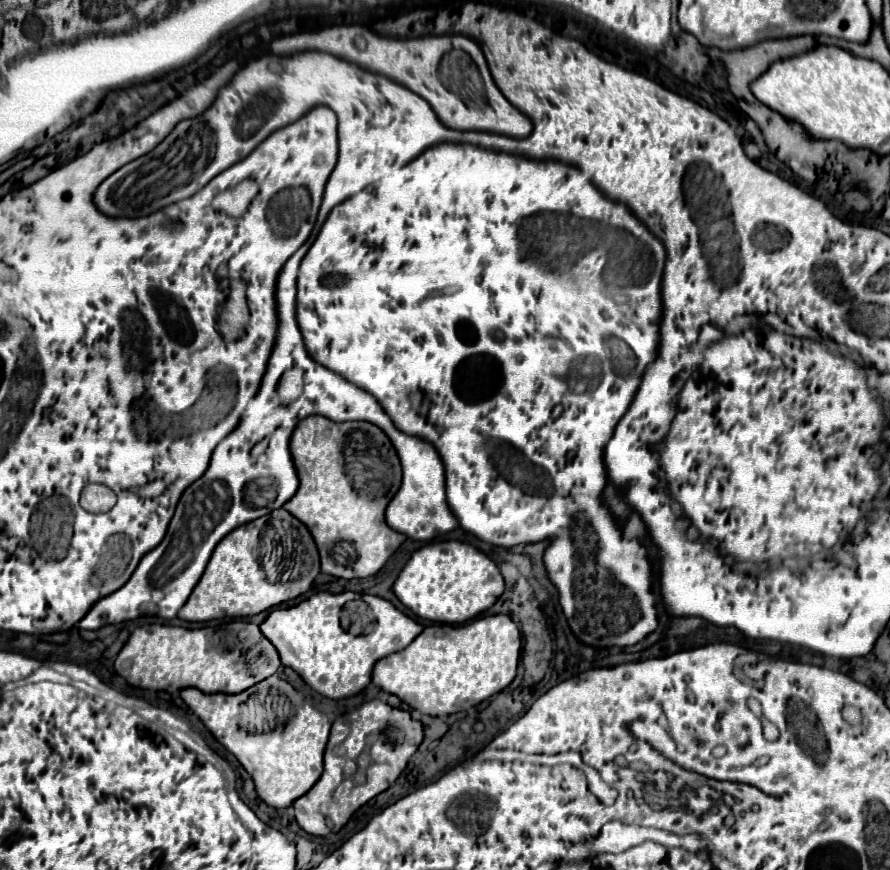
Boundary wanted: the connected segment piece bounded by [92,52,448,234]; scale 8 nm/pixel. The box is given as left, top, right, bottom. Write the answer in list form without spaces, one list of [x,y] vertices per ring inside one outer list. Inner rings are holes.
[[[300,52],[290,58],[276,58],[274,54],[268,54],[244,66],[230,80],[230,84],[220,90],[218,98],[208,108],[208,112],[204,112],[198,118],[180,122],[172,130],[172,134],[152,152],[132,160],[130,164],[122,166],[118,172],[108,176],[94,192],[94,198],[92,198],[94,206],[108,218],[140,218],[140,216],[150,216],[156,210],[162,210],[178,200],[190,198],[198,190],[202,190],[214,176],[234,166],[236,162],[244,160],[272,132],[292,124],[294,120],[304,116],[306,110],[314,106],[328,106],[332,112],[335,112],[338,119],[338,150],[340,150],[338,164],[334,172],[330,174],[330,180],[324,190],[314,234],[320,230],[328,212],[334,206],[348,200],[350,196],[364,190],[366,186],[380,180],[382,176],[406,166],[410,160],[418,158],[428,148],[448,142],[448,128],[442,126],[442,122],[436,118],[430,105],[425,100],[420,100],[420,96],[416,96],[408,88],[394,84],[388,78],[370,74],[350,62],[344,62],[336,56],[322,54],[322,52]]]

